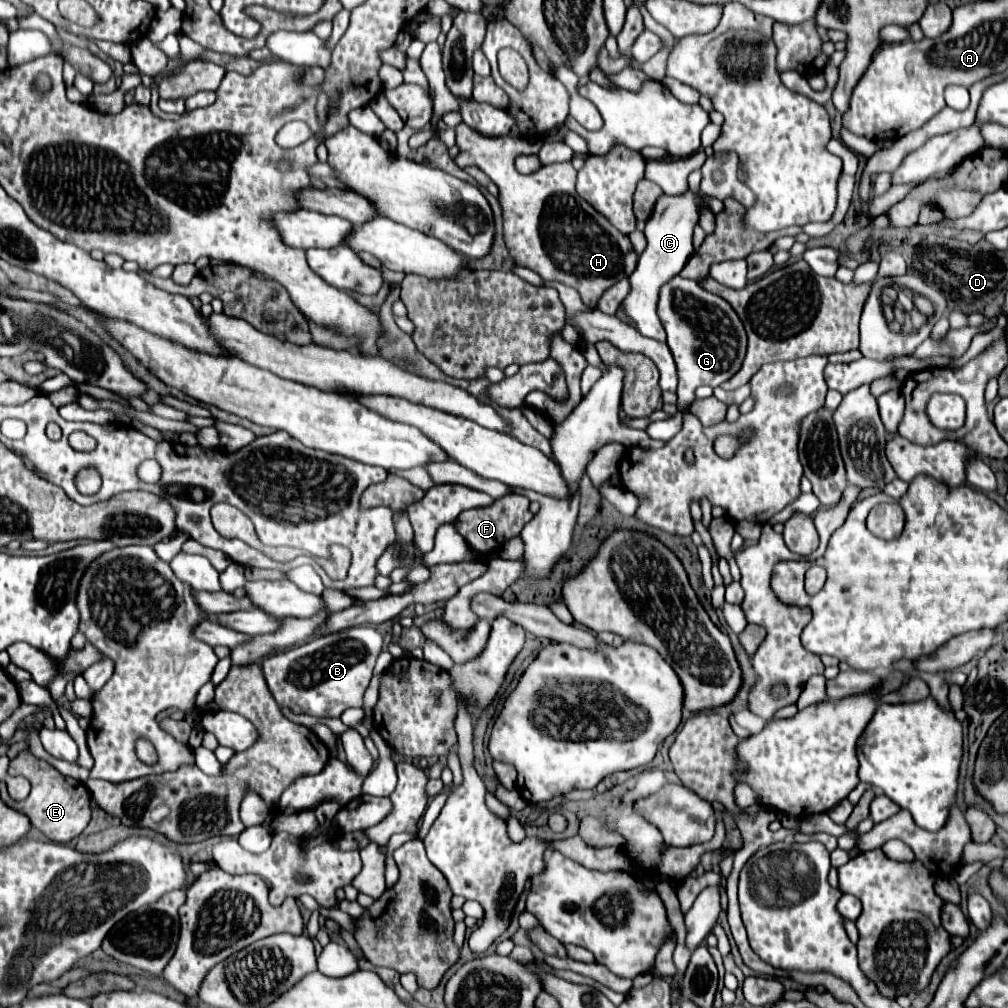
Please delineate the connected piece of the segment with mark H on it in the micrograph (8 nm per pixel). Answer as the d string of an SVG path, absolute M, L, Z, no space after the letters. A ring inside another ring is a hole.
M460 123L456 127L456 145L460 153L454 157L454 163L458 167L476 165L498 185L498 201L504 211L504 239L518 265L536 271L546 281L560 281L574 287L590 307L596 305L602 291L632 275L638 255L630 239L618 233L588 201L578 197L576 169L570 161L540 167L532 175L520 175L514 169L515 156L538 154L542 140L484 137Z

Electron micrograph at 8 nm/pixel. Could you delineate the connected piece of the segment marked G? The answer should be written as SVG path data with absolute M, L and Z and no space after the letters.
M676 275L660 291L658 317L668 335L668 347L678 367L678 413L684 413L696 399L696 387L718 387L738 373L746 355L746 331L736 311L718 295L708 293L696 281Z

